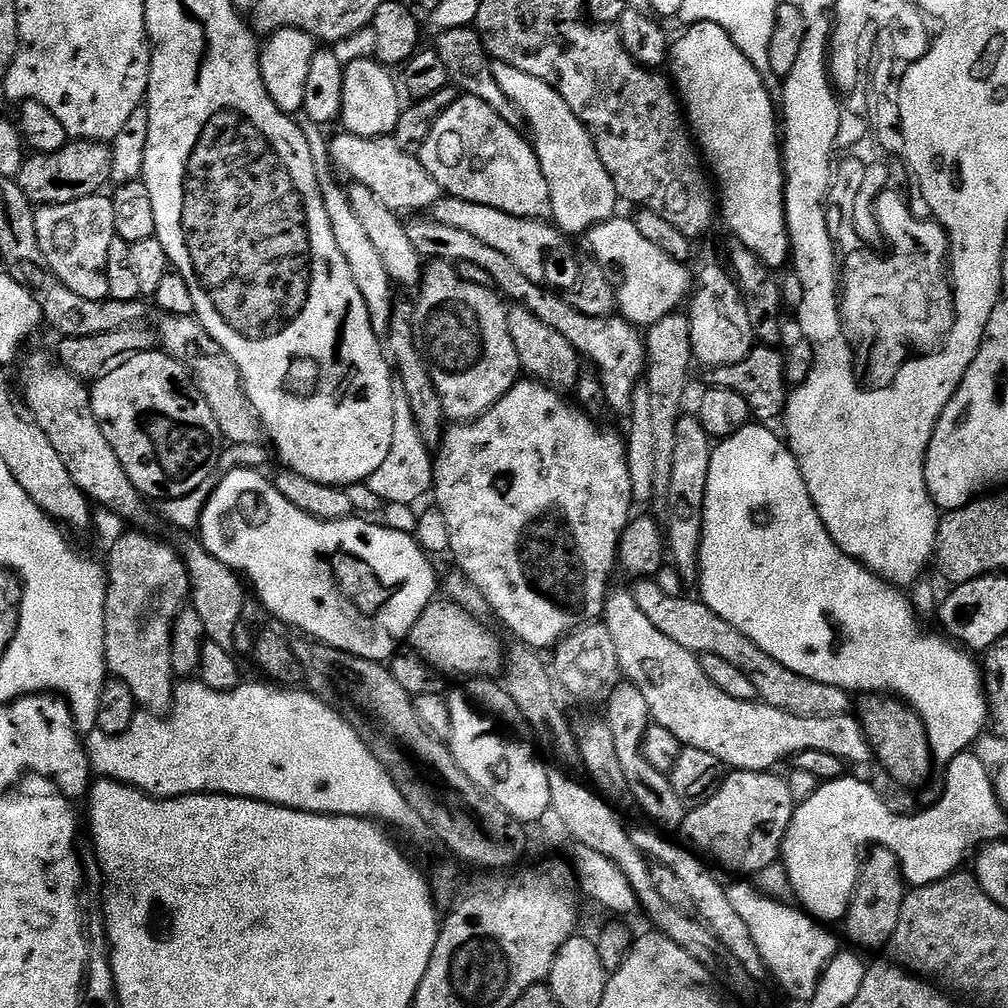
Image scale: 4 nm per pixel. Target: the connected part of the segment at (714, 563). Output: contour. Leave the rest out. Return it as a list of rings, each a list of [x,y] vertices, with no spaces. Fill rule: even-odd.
[[[749,422],[738,434],[727,436],[712,449],[712,479],[706,486],[706,502],[704,503],[704,525],[700,539],[700,571],[698,573],[699,595],[706,606],[718,614],[718,618],[726,618],[730,626],[734,626],[754,646],[758,646],[770,658],[782,662],[794,674],[802,674],[802,678],[810,678],[814,682],[822,682],[826,686],[838,686],[849,694],[891,694],[911,706],[922,718],[928,731],[928,741],[932,747],[933,757],[937,761],[947,762],[958,754],[969,751],[976,740],[986,732],[989,723],[989,702],[985,696],[985,687],[981,669],[971,655],[959,644],[943,634],[927,636],[925,625],[916,619],[909,597],[901,589],[887,584],[880,577],[868,571],[864,565],[850,558],[836,545],[834,538],[826,530],[814,502],[810,498],[810,490],[802,478],[802,470],[794,458],[791,447],[784,444],[771,432],[771,427],[760,422]]]

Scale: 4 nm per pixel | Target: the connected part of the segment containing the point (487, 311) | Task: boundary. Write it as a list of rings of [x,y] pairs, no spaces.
[[[432,262],[423,269],[418,285],[420,297],[416,300],[416,312],[411,313],[416,347],[424,356],[430,370],[430,378],[442,398],[444,415],[452,422],[477,420],[521,379],[522,369],[518,350],[514,350],[514,338],[510,338],[508,308],[505,301],[492,288],[474,286],[466,282],[459,271],[448,262]]]

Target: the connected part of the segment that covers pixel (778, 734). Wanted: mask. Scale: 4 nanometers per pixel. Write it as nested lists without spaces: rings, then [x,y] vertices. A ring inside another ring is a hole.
[[[609,591],[608,599],[604,602],[604,614],[602,623],[606,626],[606,630],[610,630],[610,638],[614,641],[614,650],[618,650],[618,662],[620,663],[620,671],[623,679],[629,684],[638,686],[638,690],[642,690],[642,695],[646,697],[646,706],[650,706],[650,714],[654,724],[658,727],[665,727],[671,734],[674,734],[681,746],[693,748],[694,750],[706,750],[706,754],[714,754],[714,758],[718,758],[729,769],[738,772],[766,772],[775,769],[775,764],[780,764],[783,760],[791,761],[797,755],[806,751],[821,751],[822,754],[834,754],[834,758],[844,761],[845,765],[852,764],[872,764],[874,757],[872,748],[868,745],[866,734],[862,730],[859,719],[855,715],[845,714],[835,716],[834,718],[802,718],[798,714],[790,714],[778,710],[774,706],[757,702],[756,700],[739,700],[738,698],[730,698],[730,694],[722,694],[722,690],[718,690],[718,686],[714,686],[714,682],[710,682],[710,678],[706,678],[706,670],[702,670],[700,665],[700,657],[690,650],[682,650],[682,646],[678,646],[678,642],[670,642],[670,638],[666,638],[666,634],[662,634],[662,630],[658,630],[654,626],[654,622],[650,622],[650,618],[646,618],[646,614],[642,614],[642,610],[638,610],[638,602],[634,602],[631,591],[616,592]]]

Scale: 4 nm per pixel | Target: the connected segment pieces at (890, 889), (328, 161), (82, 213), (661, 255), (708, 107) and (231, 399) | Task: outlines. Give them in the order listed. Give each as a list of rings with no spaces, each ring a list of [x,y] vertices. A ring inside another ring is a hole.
[[[873,847],[861,863],[860,876],[856,880],[856,893],[853,894],[848,904],[848,914],[842,921],[842,927],[848,931],[849,938],[857,944],[857,949],[883,949],[895,937],[906,895],[904,876],[900,872],[903,871],[898,858],[885,848]]]
[[[303,114],[297,115],[295,122],[298,130],[302,130],[310,146],[310,154],[314,158],[314,174],[318,178],[322,202],[326,206],[326,218],[330,218],[330,230],[334,230],[334,242],[338,242],[338,250],[342,250],[342,258],[346,258],[346,266],[350,266],[350,274],[354,274],[354,286],[358,286],[358,291],[362,294],[362,302],[366,302],[372,329],[376,331],[377,336],[387,337],[390,318],[394,311],[392,279],[386,274],[386,266],[382,266],[382,258],[378,258],[378,250],[374,250],[374,245],[371,244],[366,230],[362,227],[362,222],[358,222],[358,217],[348,201],[347,191],[336,185],[335,178],[337,179],[338,173],[332,163],[329,137],[327,135],[324,137],[325,129]]]
[[[107,195],[78,198],[65,204],[45,204],[35,209],[38,246],[52,271],[78,298],[109,299],[106,282],[106,253],[117,236],[114,206]]]
[[[613,218],[594,226],[586,233],[586,241],[588,240],[589,246],[592,247],[591,259],[596,260],[598,266],[602,266],[604,277],[608,279],[610,286],[613,287],[619,315],[623,316],[629,324],[637,329],[647,330],[651,328],[654,322],[673,315],[679,309],[676,307],[683,300],[685,303],[689,299],[694,288],[694,276],[693,273],[688,273],[688,270],[690,270],[688,264],[679,264],[674,258],[670,258],[670,254],[658,250],[658,246],[652,245],[643,234],[638,234],[635,219],[620,219]]]
[[[693,24],[683,31],[684,36],[677,40],[675,37],[670,44],[670,76],[694,143],[718,185],[718,208],[722,220],[724,216],[739,244],[758,254],[767,268],[780,270],[784,263],[789,263],[792,243],[784,209],[784,158],[782,136],[778,131],[778,108],[772,105],[775,104],[774,97],[764,85],[764,77],[750,66],[750,58],[734,46],[722,26]]]
[[[165,316],[159,317],[160,321],[154,324],[154,331],[158,337],[158,344],[168,355],[179,360],[180,365],[192,378],[192,383],[206,398],[210,410],[214,414],[214,422],[218,422],[218,430],[225,441],[232,444],[256,444],[262,440],[262,429],[260,420],[256,417],[256,412],[252,408],[252,403],[248,401],[248,395],[244,392],[244,384],[240,380],[238,366],[210,338],[210,334],[199,320],[192,316]]]

